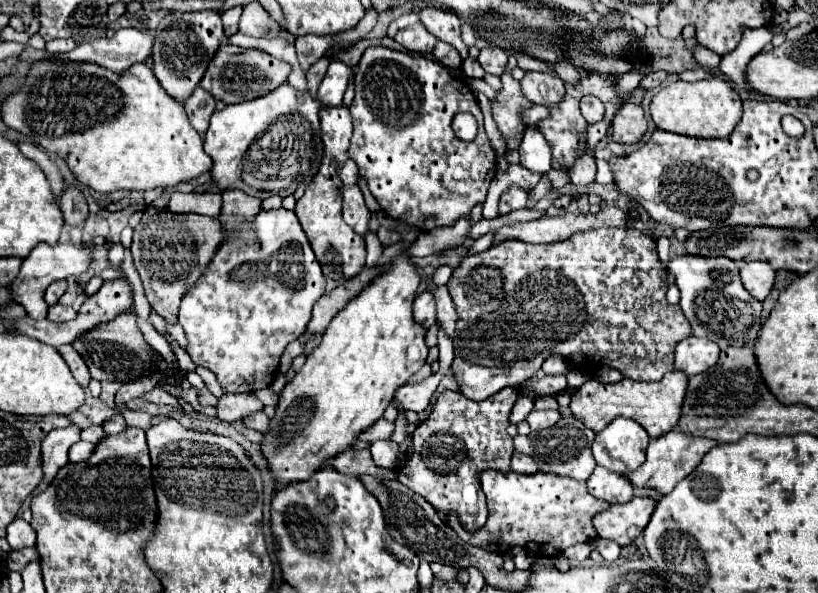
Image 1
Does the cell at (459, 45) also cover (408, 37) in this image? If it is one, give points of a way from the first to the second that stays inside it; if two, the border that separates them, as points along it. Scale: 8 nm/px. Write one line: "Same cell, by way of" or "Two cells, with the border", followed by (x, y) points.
Two cells, with the border (420, 21), (425, 25), (425, 28), (428, 28), (428, 31), (431, 34), (433, 34), (433, 36), (436, 36), (438, 38), (438, 40)

